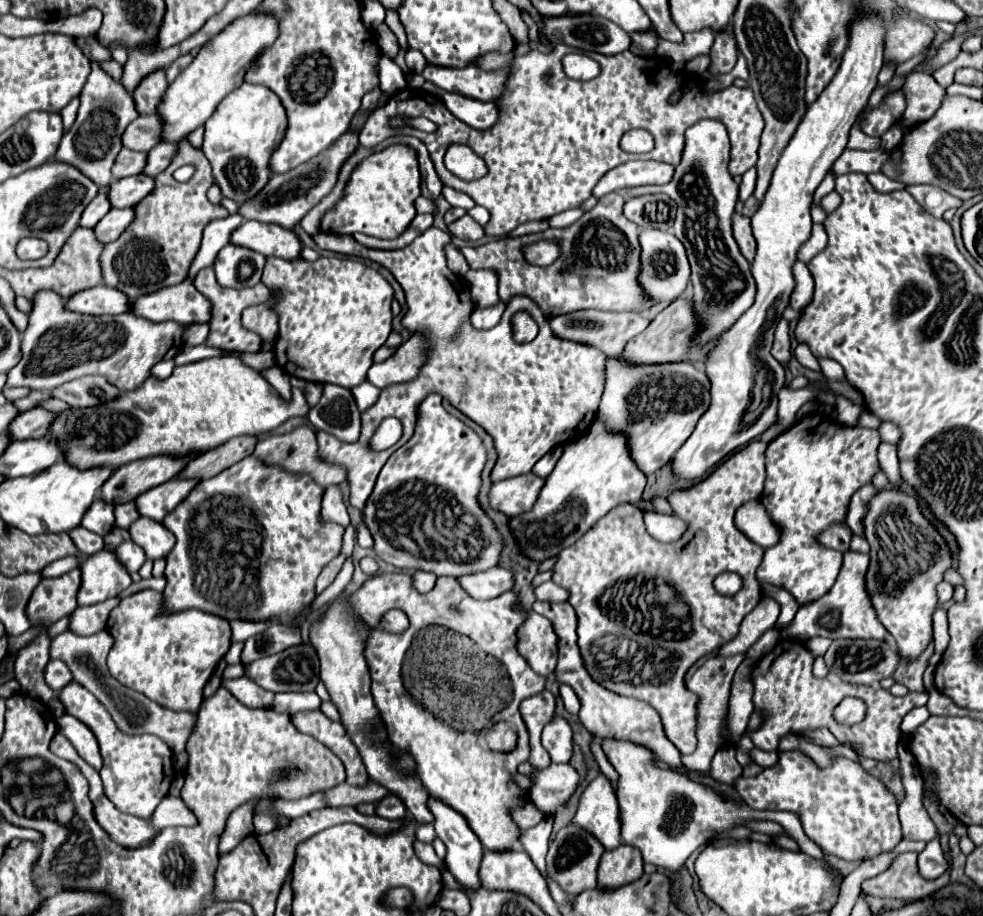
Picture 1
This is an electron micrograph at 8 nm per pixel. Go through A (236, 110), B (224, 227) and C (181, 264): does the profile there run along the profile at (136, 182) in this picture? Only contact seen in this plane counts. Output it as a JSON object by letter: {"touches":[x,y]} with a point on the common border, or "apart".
{"A":"apart","B":"apart","C":{"touches":[148,193]}}

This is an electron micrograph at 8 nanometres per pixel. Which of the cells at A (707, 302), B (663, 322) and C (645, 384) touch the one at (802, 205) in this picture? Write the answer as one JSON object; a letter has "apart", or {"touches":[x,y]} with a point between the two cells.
{"A":{"touches":[754,297]},"B":{"touches":[708,353]},"C":{"touches":[702,415]}}

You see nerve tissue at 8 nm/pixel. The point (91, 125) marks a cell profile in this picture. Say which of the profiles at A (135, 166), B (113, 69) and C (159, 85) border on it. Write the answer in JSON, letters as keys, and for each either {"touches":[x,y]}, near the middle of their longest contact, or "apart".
{"A":{"touches":[113,164]},"B":{"touches":[107,73]},"C":{"touches":[135,105]}}

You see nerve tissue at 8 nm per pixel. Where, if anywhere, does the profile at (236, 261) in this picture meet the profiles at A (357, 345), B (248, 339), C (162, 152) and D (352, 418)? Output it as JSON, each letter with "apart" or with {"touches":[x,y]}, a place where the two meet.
{"A":{"touches":[263,268]},"B":{"touches":[231,287]},"C":"apart","D":"apart"}

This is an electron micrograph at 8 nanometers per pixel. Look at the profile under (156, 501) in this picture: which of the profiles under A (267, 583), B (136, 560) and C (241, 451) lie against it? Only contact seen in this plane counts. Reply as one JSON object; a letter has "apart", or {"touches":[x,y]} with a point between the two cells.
{"A":{"touches":[182,501]},"B":"apart","C":{"touches":[189,478]}}

